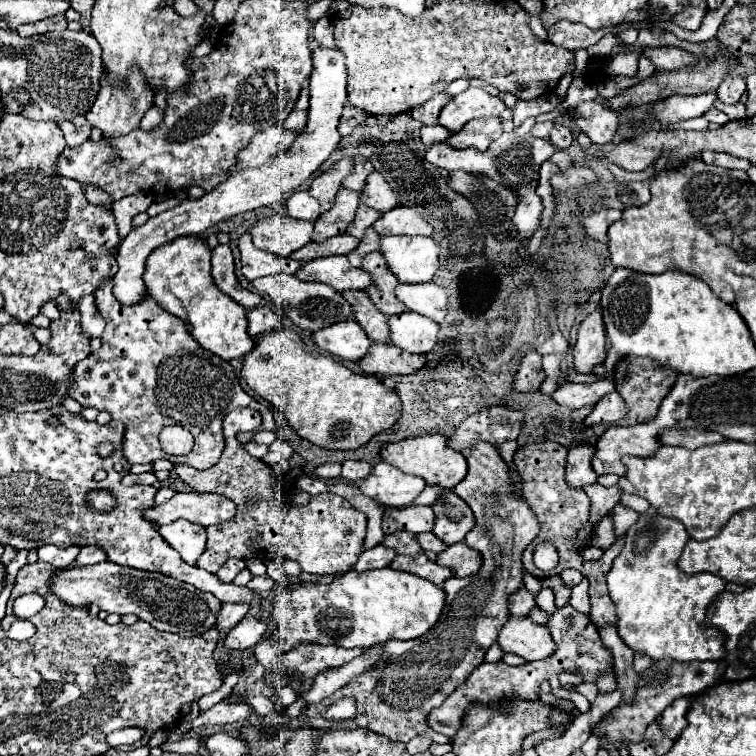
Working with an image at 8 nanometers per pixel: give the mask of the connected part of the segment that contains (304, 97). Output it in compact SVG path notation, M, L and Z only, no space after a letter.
M308 79L302 83L302 93L300 93L300 97L298 97L298 101L296 101L296 105L294 105L294 109L292 109L292 113L286 117L286 121L284 121L284 125L288 127L288 129L294 129L294 131L298 131L298 133L302 133L304 131L304 127L306 127L306 117L308 117Z

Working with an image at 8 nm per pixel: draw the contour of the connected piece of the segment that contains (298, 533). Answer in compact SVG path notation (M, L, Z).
M237 408L227 413L223 421L225 447L222 457L210 469L194 469L188 465L176 465L178 477L196 493L218 493L236 503L238 513L230 521L206 527L208 541L206 551L198 559L196 567L216 573L230 557L240 559L294 559L300 563L302 571L316 575L342 575L352 569L364 549L366 535L366 515L356 511L344 497L322 493L312 495L306 505L294 505L290 501L288 483L284 477L274 479L272 467L266 461L260 461L248 455L240 441L236 439L238 431L257 430L262 417L254 409Z

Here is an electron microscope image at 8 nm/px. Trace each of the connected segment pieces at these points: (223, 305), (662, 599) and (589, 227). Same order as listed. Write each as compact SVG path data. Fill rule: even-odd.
M178 237L178 241L160 245L154 249L154 253L150 253L144 271L144 283L150 297L162 309L182 319L190 335L202 343L206 351L230 361L248 355L254 349L254 341L246 333L246 309L214 285L210 275L210 255L212 253L202 237Z
M640 515L638 521L628 529L626 533L626 545L618 559L614 559L614 565L608 573L608 595L616 603L618 609L618 633L624 639L624 643L634 651L644 651L654 661L658 659L676 659L676 661L718 661L724 659L726 649L722 649L724 633L710 627L706 629L702 625L706 617L706 607L710 601L724 591L726 581L722 581L716 575L688 575L678 569L680 553L686 545L690 535L686 533L684 525L678 519L668 519L662 515ZM640 539L654 539L650 547L640 549Z
M606 209L604 215L594 213L594 215L590 215L590 217L584 217L584 219L582 219L582 225L584 225L586 233L588 233L592 239L596 239L596 241L600 241L600 243L608 243L606 231L608 231L608 227L610 227L614 221L618 221L620 217L622 217L620 211L616 211L616 209Z

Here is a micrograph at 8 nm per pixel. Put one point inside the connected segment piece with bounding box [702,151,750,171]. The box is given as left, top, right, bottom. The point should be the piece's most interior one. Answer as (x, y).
(723, 159)

